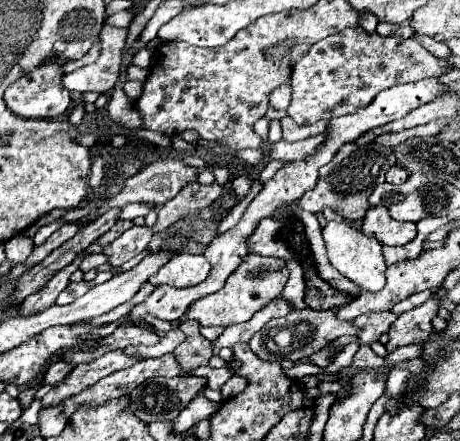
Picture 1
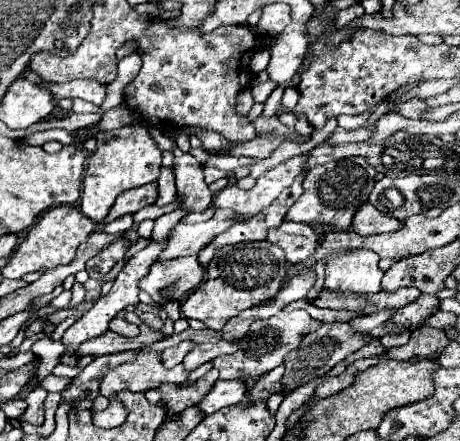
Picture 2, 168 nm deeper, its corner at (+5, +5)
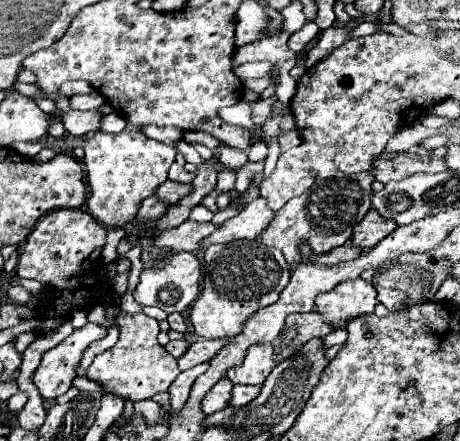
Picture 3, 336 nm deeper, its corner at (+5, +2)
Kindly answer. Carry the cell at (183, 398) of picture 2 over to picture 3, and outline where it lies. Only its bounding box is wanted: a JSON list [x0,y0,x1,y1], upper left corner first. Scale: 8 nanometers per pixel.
[200,378,232,414]

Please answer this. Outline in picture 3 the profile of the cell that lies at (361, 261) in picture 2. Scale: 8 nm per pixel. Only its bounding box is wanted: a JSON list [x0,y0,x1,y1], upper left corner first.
[316,278,376,328]

